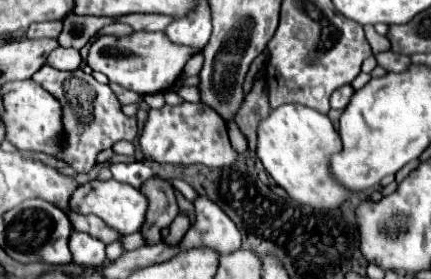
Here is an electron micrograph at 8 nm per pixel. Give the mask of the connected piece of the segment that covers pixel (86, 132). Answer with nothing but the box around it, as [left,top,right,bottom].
[32,66,136,174]

